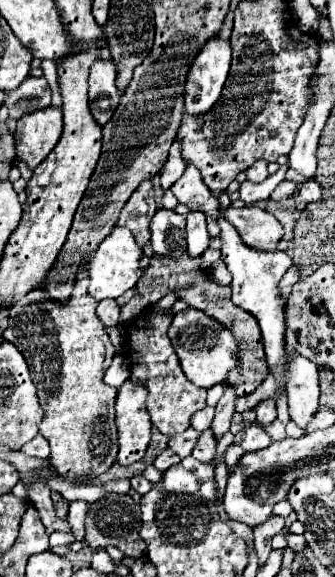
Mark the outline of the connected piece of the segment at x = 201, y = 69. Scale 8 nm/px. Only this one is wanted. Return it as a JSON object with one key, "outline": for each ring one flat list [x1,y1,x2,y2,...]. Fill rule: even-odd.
{"outline":[[211,37,197,57,193,59,187,75,185,85,185,111,191,115,199,115,209,111,225,85,225,79,229,75,233,49,229,45,229,39]]}

